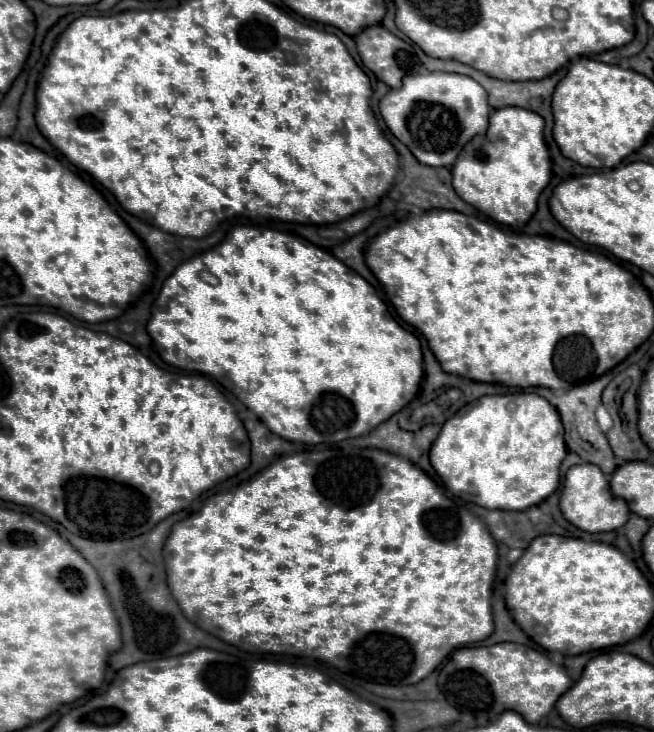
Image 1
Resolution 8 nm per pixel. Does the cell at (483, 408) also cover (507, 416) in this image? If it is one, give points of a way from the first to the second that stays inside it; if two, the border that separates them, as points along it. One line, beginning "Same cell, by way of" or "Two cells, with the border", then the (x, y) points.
Same cell, by way of (502, 416)

